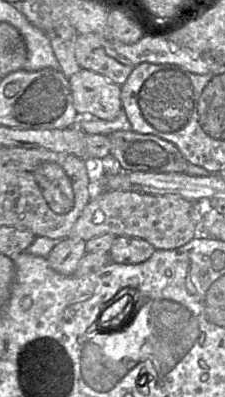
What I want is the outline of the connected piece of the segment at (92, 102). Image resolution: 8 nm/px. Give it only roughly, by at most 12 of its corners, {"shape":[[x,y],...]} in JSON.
{"shape":[[81,68],[68,81],[78,114],[112,121],[121,86]]}

